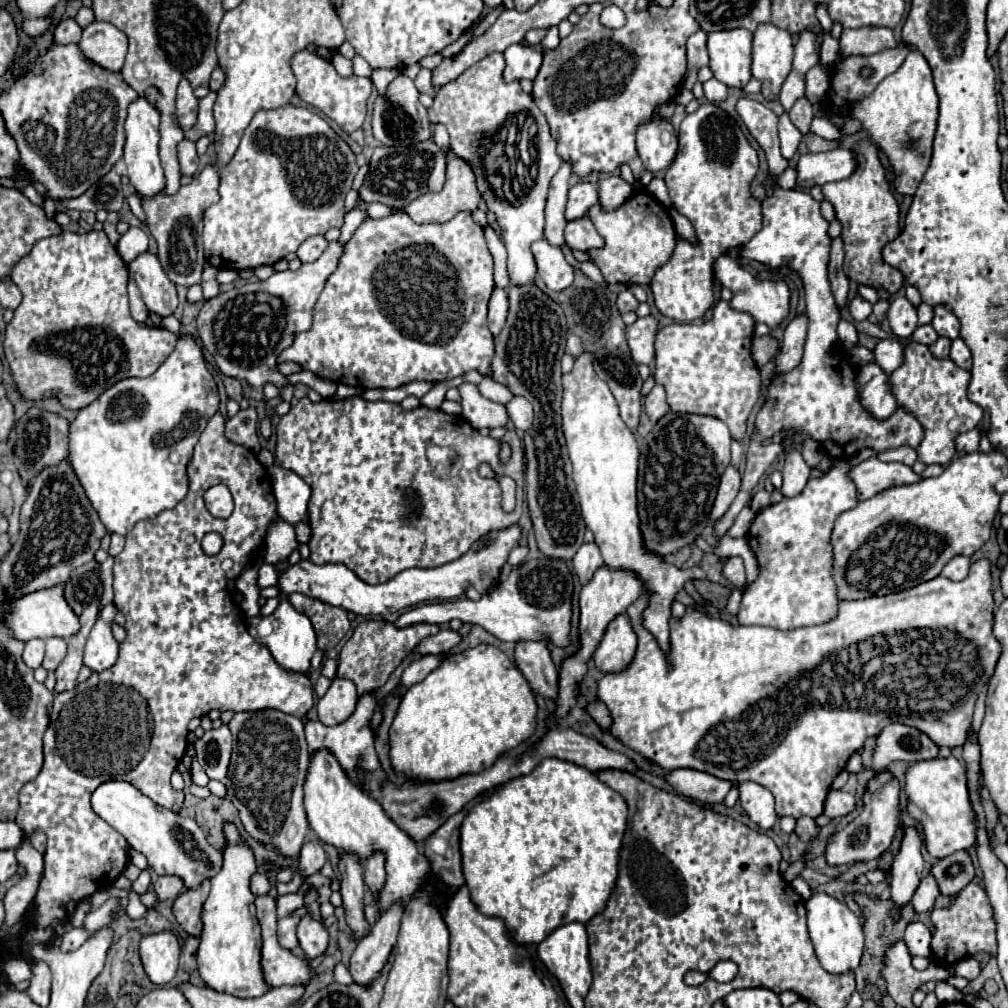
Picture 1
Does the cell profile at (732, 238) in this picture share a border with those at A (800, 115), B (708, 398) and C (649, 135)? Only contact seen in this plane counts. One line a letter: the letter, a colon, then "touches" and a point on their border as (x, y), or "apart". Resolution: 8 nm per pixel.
A: apart
B: touches (684, 322)
C: touches (675, 155)

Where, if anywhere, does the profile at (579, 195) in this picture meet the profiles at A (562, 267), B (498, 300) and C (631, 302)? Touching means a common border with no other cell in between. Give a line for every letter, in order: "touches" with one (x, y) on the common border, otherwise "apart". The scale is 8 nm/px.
A: apart
B: apart
C: apart

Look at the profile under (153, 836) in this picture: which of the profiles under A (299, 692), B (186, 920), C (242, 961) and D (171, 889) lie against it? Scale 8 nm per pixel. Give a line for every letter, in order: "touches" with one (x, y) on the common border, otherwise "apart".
A: touches (135, 788)
B: touches (199, 884)
C: touches (221, 867)
D: touches (174, 875)

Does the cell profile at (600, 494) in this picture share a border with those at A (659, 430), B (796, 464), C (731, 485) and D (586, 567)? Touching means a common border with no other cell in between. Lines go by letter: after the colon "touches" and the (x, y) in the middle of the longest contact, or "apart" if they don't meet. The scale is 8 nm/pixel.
A: touches (637, 509)
B: apart
C: apart
D: touches (600, 552)

